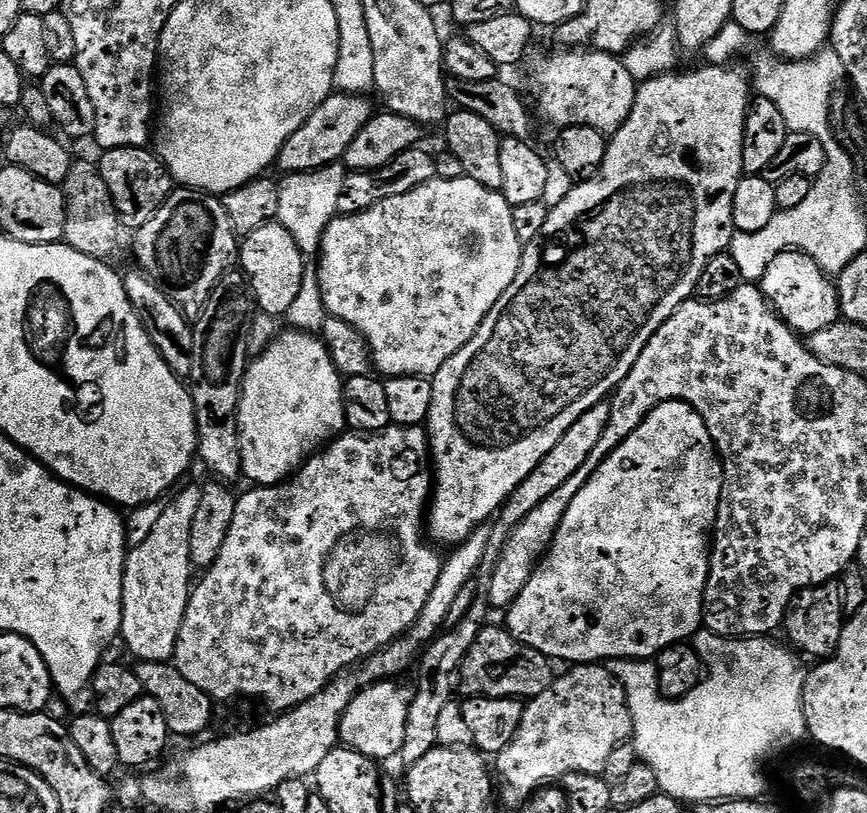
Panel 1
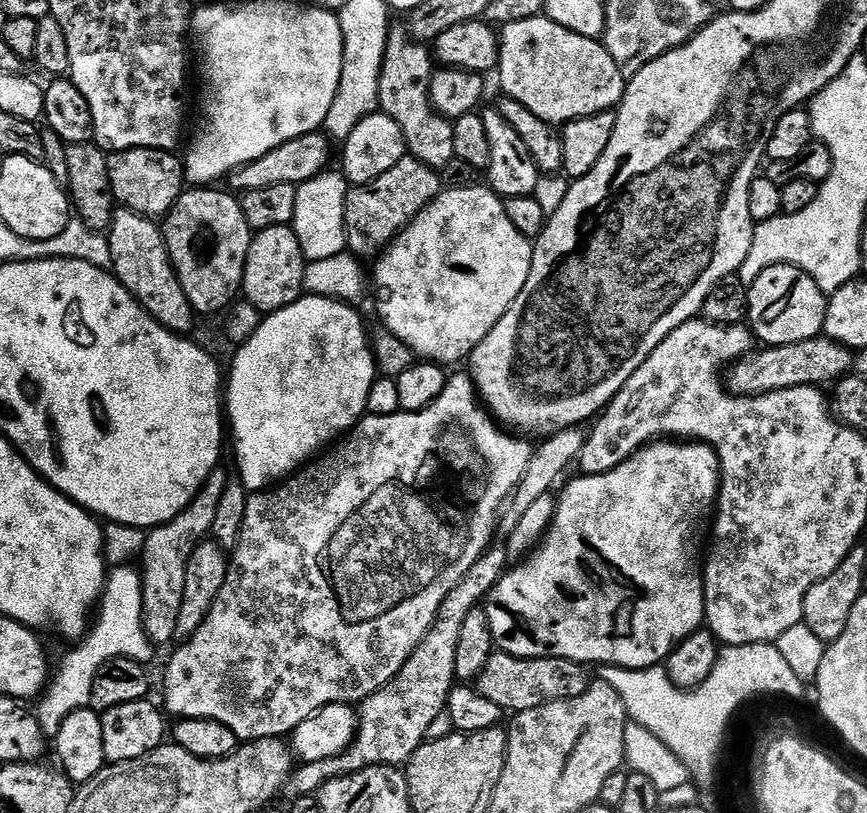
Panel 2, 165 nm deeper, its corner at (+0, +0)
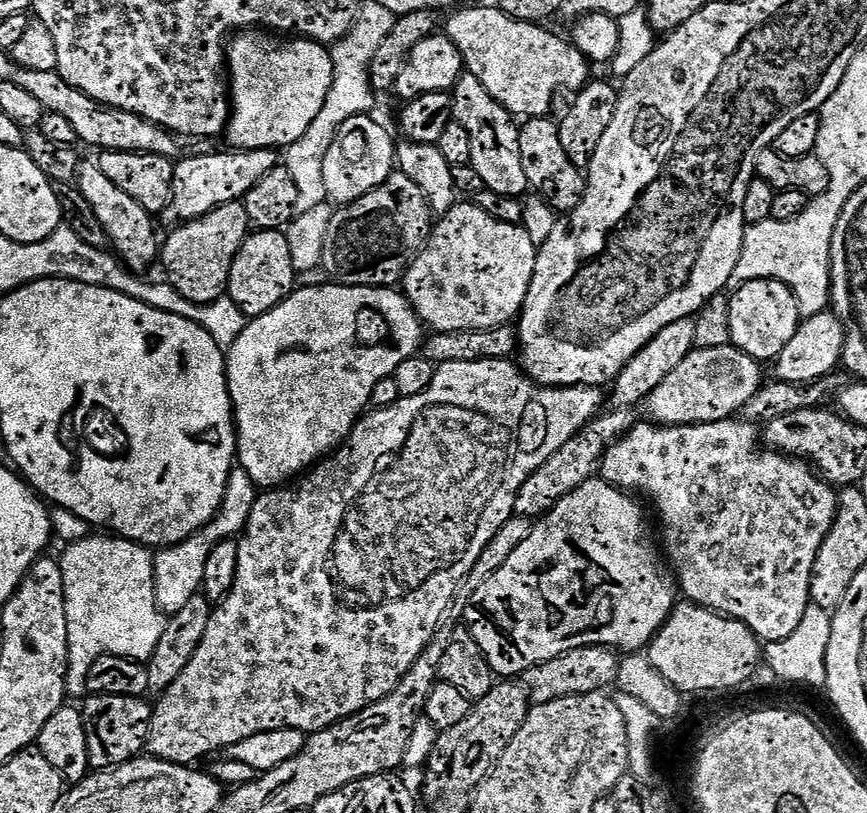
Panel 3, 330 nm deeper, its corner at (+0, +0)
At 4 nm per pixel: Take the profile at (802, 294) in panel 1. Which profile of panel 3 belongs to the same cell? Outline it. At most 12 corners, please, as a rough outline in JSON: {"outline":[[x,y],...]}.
{"outline":[[777,280],[731,293],[730,341],[775,361],[802,323],[800,302]]}

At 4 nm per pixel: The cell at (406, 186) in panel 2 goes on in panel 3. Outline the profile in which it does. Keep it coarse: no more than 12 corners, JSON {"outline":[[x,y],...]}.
{"outline":[[402,174],[343,209],[343,283],[390,288],[434,227]]}

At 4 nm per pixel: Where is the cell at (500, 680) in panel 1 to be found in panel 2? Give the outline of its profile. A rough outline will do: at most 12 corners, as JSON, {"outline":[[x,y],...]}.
{"outline":[[496,650],[474,681],[505,713],[578,698],[590,677],[566,658]]}

